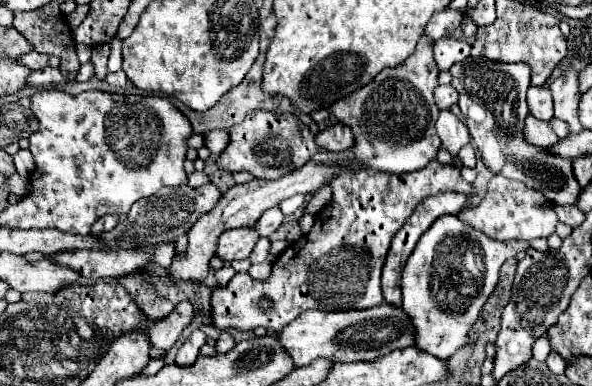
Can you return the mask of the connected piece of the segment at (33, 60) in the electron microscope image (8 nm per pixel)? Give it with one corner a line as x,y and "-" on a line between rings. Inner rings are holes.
35,49
29,51
29,53
25,53
25,55
21,55
19,61
21,61
23,65
27,65
29,69
43,69
43,67
47,67
47,65
59,67
59,57
55,57
55,55
45,55
45,53
39,53
39,51
35,51

